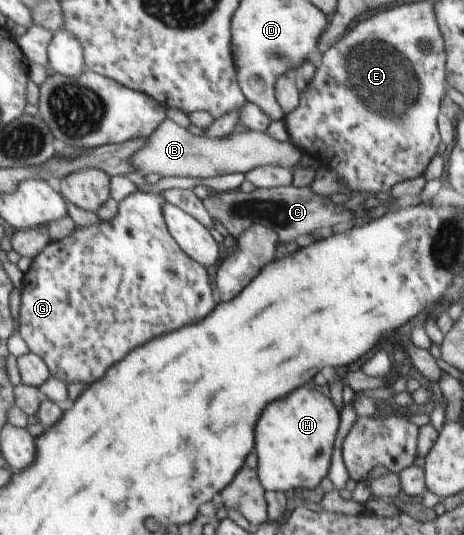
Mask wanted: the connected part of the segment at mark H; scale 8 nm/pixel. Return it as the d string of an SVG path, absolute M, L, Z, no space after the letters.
M301 387L265 407L255 429L256 470L261 485L266 491L283 493L291 489L315 489L328 475L339 426L340 412L331 398L317 389Z

